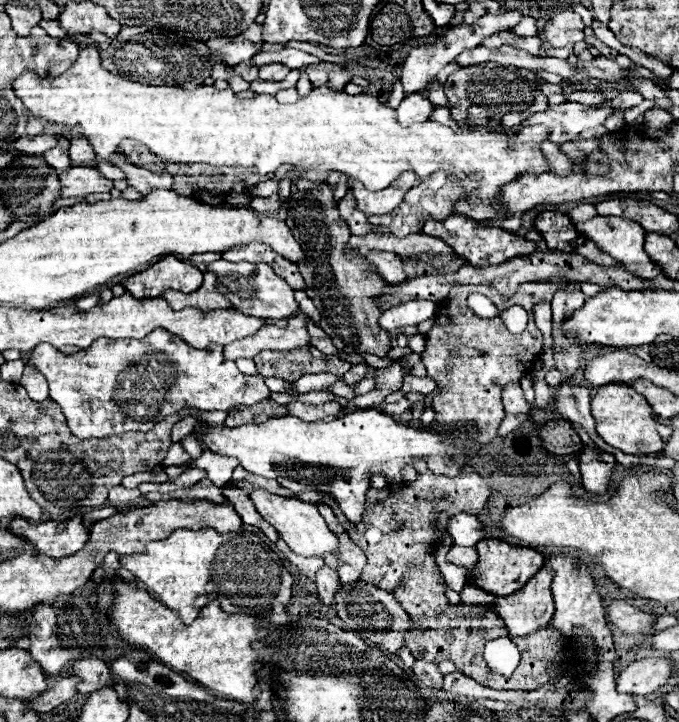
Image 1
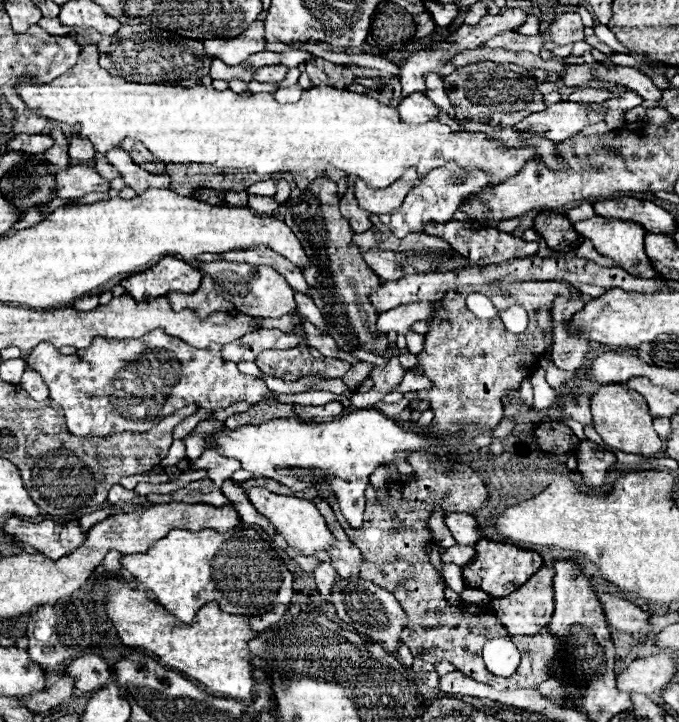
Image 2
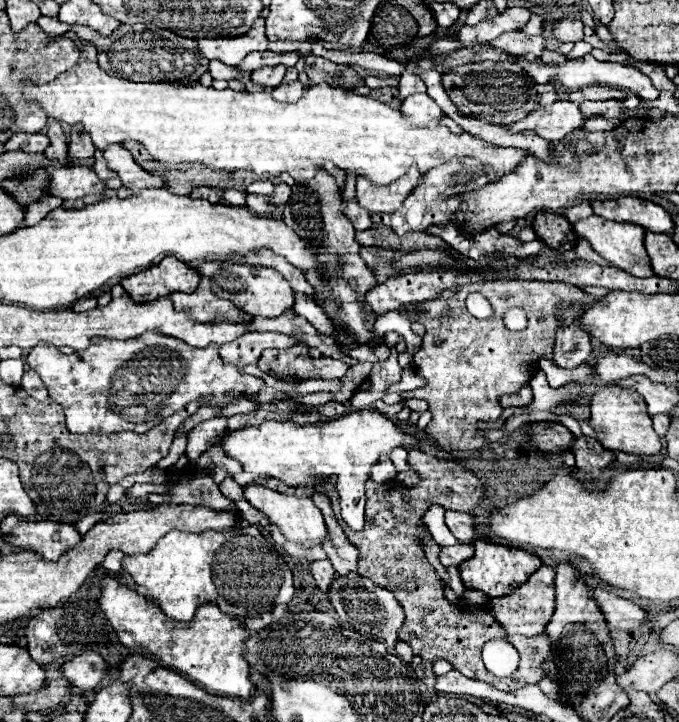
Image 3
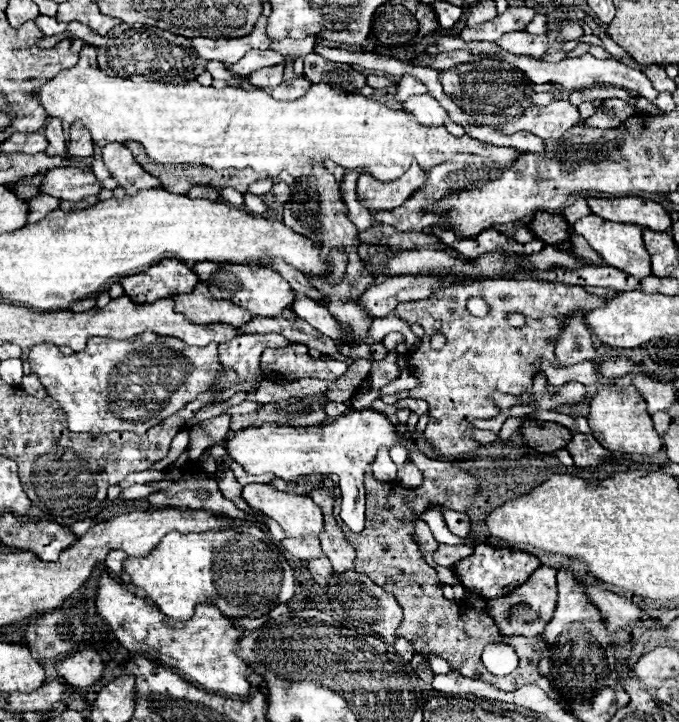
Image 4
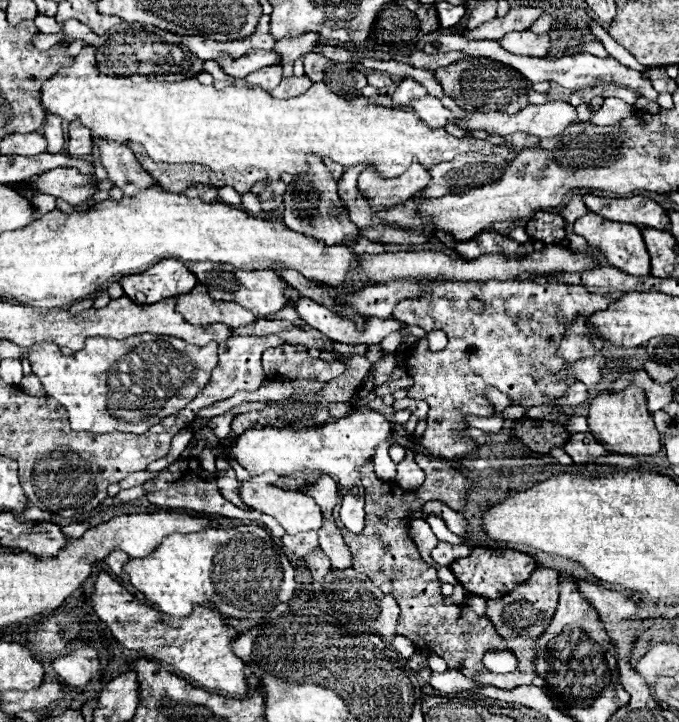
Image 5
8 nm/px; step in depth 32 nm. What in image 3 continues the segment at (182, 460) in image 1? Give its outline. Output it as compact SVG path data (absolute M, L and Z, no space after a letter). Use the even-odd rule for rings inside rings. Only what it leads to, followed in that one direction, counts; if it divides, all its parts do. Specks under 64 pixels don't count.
M186 436L174 438L172 448L170 448L170 454L168 454L166 458L162 458L162 460L156 464L156 468L170 468L170 466L174 466L174 464L184 456L184 452L186 452Z

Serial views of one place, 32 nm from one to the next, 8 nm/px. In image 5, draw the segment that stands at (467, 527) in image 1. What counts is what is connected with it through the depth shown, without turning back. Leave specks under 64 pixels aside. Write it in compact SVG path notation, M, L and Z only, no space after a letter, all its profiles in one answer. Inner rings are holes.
M428 502L422 512L426 512L426 514L436 512L436 514L446 522L446 526L448 526L454 534L458 534L458 536L464 536L464 534L466 534L466 526L468 526L466 518L464 518L460 512L450 510L448 506L444 506L442 502Z

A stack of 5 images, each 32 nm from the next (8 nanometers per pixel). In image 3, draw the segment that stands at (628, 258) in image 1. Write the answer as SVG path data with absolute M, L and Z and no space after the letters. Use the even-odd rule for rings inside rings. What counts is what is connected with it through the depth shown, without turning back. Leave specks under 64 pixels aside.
M584 218L580 222L574 224L574 232L582 238L586 238L592 248L604 256L606 260L610 260L616 268L626 270L628 274L636 276L636 278L650 278L654 274L652 266L650 266L650 258L644 250L644 234L646 230L642 226L632 226L632 222L608 222L606 218Z

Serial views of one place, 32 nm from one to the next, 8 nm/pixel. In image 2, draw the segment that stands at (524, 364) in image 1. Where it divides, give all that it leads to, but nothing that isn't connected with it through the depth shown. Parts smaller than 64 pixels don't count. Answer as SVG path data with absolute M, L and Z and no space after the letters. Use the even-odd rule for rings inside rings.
M518 282L510 288L510 296L504 296L504 292L496 284L480 284L480 286L458 286L456 290L450 290L450 294L444 296L440 302L434 302L432 322L430 322L430 330L426 334L424 350L418 354L418 362L424 366L424 376L428 376L434 382L432 390L418 392L418 398L430 400L430 408L434 412L430 432L438 438L442 436L448 442L450 440L448 438L448 426L452 422L476 424L476 430L482 428L482 432L478 432L478 436L472 438L470 444L476 446L476 448L488 446L492 442L492 432L498 426L498 424L490 424L490 422L500 422L502 420L502 408L500 407L504 392L508 388L520 388L520 382L534 372L534 364L540 360L540 356L550 350L550 340L546 340L546 334L536 324L536 310L540 306L552 308L552 302L554 302L554 296L556 295L577 296L578 294L580 294L580 291L566 282ZM470 292L480 292L484 296L488 296L498 310L506 310L514 304L524 306L528 316L530 316L528 328L522 334L510 334L510 332L506 332L500 316L496 316L494 320L474 318L474 314L466 308L466 296Z

